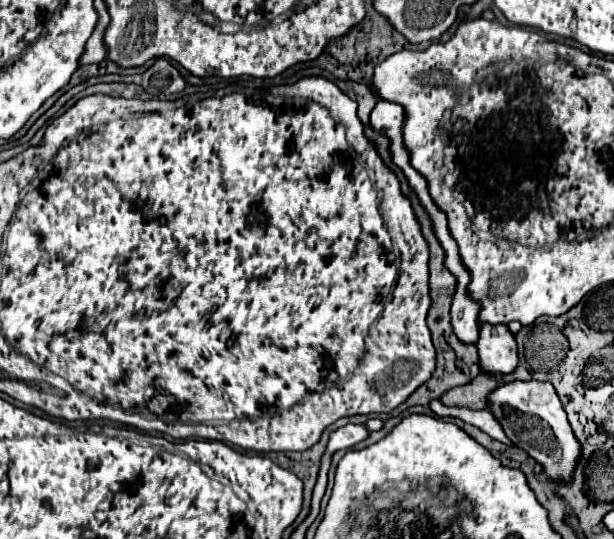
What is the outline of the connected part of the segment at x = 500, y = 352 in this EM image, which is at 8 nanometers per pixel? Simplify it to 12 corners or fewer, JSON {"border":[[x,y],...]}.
{"border":[[480,326],[484,374],[510,374],[518,346],[506,326]]}

